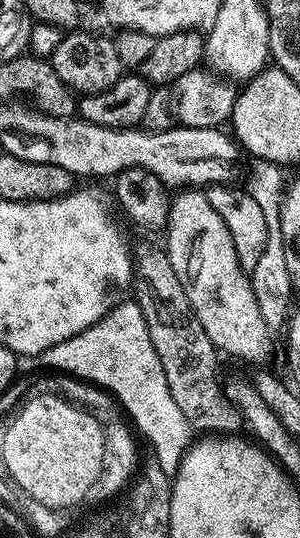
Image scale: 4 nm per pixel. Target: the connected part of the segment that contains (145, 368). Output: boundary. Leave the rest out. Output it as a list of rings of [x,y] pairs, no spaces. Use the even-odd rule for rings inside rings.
[[[123,301],[119,303],[113,310],[107,311],[104,318],[96,325],[76,333],[76,337],[68,337],[68,341],[60,341],[60,345],[52,345],[52,349],[44,349],[44,353],[21,356],[20,363],[23,368],[51,367],[49,369],[51,372],[85,380],[102,388],[103,391],[109,392],[120,404],[121,410],[130,414],[129,422],[135,428],[138,426],[150,438],[149,450],[156,457],[158,469],[171,477],[178,474],[178,467],[181,466],[182,459],[185,458],[186,452],[192,446],[192,438],[190,439],[192,428],[184,414],[180,413],[179,406],[172,401],[164,368],[156,353],[156,345],[152,343],[148,325],[144,321],[144,313],[138,308],[137,302]]]

